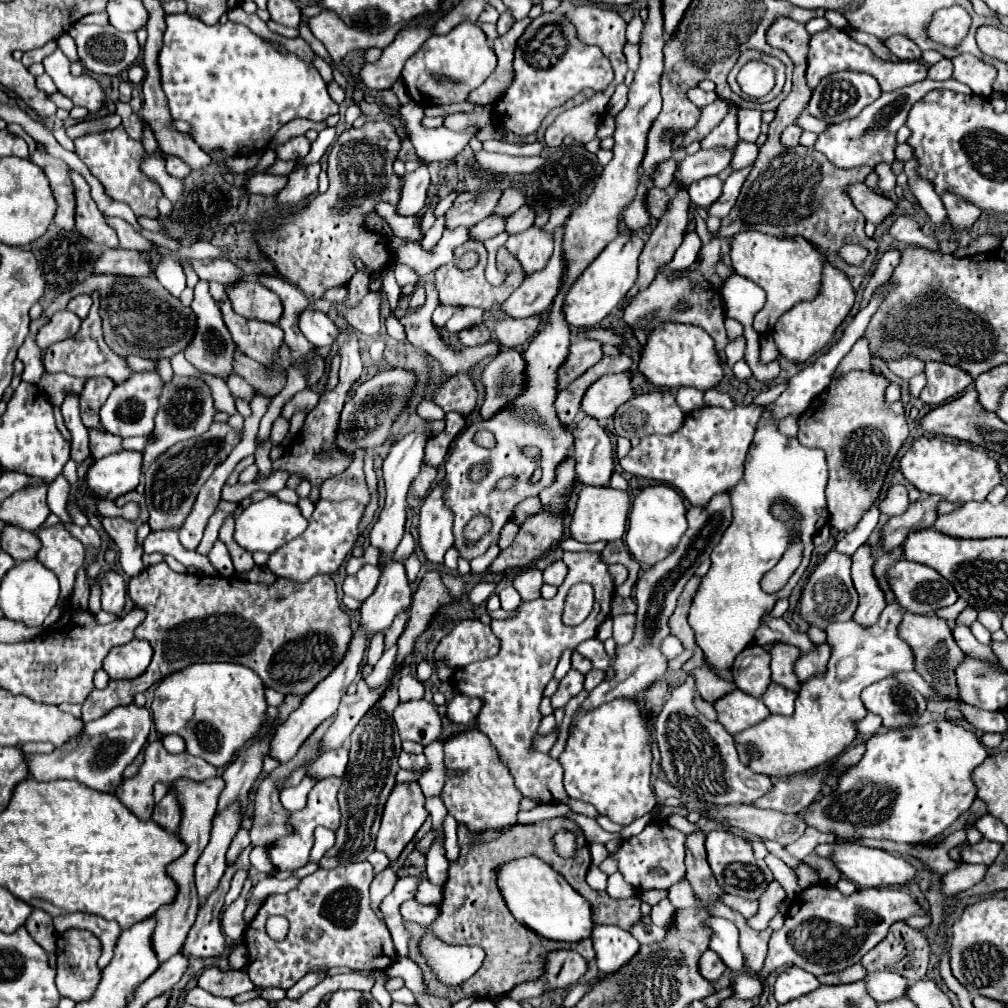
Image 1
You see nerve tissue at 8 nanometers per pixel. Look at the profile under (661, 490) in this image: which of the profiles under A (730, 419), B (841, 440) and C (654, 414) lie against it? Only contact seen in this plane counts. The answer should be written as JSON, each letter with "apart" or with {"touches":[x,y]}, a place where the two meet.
{"A":{"touches":[671,485]},"B":"apart","C":"apart"}

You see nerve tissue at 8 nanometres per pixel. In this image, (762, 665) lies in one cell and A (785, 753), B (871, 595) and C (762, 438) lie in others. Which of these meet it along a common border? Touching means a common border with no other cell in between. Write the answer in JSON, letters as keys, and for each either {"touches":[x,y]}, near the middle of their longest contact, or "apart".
{"A":"apart","B":"apart","C":{"touches":[739,653]}}

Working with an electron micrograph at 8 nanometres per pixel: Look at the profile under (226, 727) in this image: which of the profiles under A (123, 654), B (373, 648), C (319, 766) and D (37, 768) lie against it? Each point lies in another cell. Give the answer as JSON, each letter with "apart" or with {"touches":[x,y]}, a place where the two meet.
{"A":"apart","B":"apart","C":"apart","D":{"touches":[151,717]}}

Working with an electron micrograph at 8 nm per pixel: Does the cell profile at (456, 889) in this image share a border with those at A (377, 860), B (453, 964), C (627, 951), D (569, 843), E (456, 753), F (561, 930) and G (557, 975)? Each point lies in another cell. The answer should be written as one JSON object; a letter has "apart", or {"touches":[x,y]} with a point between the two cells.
{"A":"apart","B":{"touches":[450,944]},"C":{"touches":[613,925]},"D":{"touches":[558,852]},"E":{"touches":[469,828]},"F":{"touches":[569,885]},"G":{"touches":[545,964]}}

